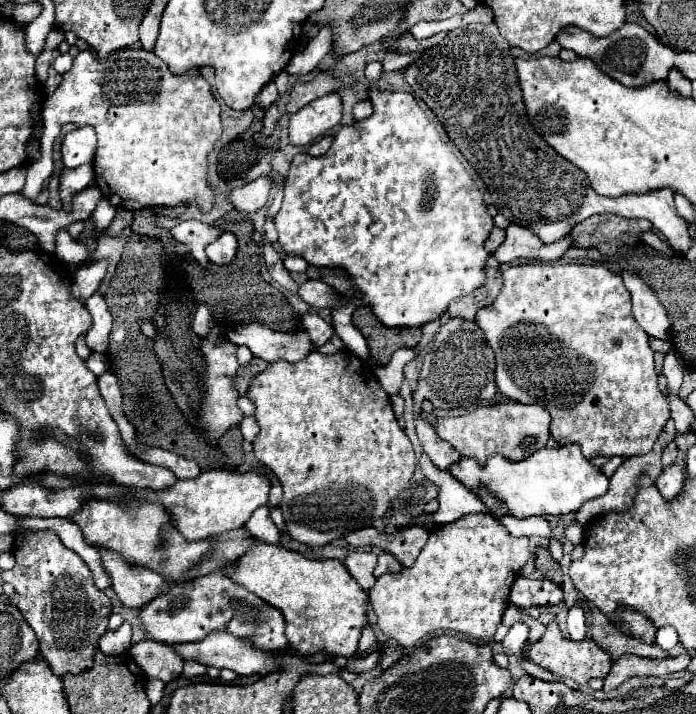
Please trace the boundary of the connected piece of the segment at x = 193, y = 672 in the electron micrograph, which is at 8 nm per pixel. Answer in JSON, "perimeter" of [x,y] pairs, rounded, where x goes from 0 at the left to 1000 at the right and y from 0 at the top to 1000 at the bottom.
{"perimeter":[[[264,926],[264,948],[282,948],[282,945],[296,945],[293,931],[282,929],[282,926]]]}

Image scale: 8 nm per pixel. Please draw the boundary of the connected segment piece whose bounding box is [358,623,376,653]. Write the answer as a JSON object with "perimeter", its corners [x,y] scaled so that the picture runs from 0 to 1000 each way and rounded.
{"perimeter":[[[532,873],[532,875],[526,875],[526,881],[520,884],[520,898],[517,898],[517,909],[514,909],[514,915],[520,915],[520,912],[526,912],[532,903],[537,903],[540,901],[540,884],[537,884],[537,875]]]}

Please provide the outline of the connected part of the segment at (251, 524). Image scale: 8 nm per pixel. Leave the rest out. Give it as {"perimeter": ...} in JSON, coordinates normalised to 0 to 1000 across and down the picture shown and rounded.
{"perimeter":[[[379,707],[379,710],[371,710],[365,716],[365,721],[356,727],[353,732],[353,741],[374,758],[379,761],[399,761],[402,758],[402,744],[397,741],[394,730],[388,727],[388,713]]]}

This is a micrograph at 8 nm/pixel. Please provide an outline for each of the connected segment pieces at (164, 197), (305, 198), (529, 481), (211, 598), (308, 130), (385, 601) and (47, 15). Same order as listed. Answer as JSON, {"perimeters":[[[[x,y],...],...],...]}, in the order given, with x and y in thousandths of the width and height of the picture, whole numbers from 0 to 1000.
{"perimeters":[[[[178,69],[170,74],[161,74],[152,83],[141,83],[132,71],[115,71],[112,80],[106,83],[106,91],[98,102],[89,105],[89,116],[86,122],[78,127],[78,133],[69,136],[69,141],[63,141],[63,153],[60,153],[60,167],[63,167],[63,189],[57,195],[57,223],[52,223],[46,231],[40,231],[37,237],[37,259],[32,273],[40,279],[49,279],[57,273],[63,254],[72,248],[78,239],[76,206],[80,192],[83,192],[83,181],[95,172],[106,172],[109,178],[121,178],[121,175],[132,175],[141,192],[141,206],[138,206],[138,217],[135,217],[135,245],[138,245],[138,259],[141,265],[149,270],[149,276],[170,293],[184,293],[184,296],[198,296],[198,293],[210,293],[210,290],[250,290],[259,284],[282,284],[290,296],[302,296],[305,293],[305,270],[302,262],[296,259],[296,220],[307,203],[307,197],[316,192],[319,186],[319,172],[316,172],[316,147],[313,141],[305,136],[302,119],[299,113],[282,99],[276,97],[273,102],[264,102],[264,108],[250,108],[239,91],[233,91],[233,83],[224,80],[218,71],[207,71],[207,69]]],[[[543,125],[532,127],[532,141],[537,147],[537,161],[532,161],[529,167],[523,167],[511,175],[489,178],[489,183],[480,189],[477,206],[463,220],[445,220],[443,214],[434,214],[434,217],[425,217],[420,223],[414,251],[411,251],[411,262],[408,262],[405,293],[394,304],[397,321],[402,326],[399,340],[405,343],[405,349],[411,354],[431,357],[445,371],[454,371],[454,374],[489,374],[503,385],[506,399],[509,399],[511,408],[506,413],[489,413],[489,424],[483,430],[477,430],[477,458],[480,458],[483,469],[494,478],[497,489],[520,504],[529,501],[530,490],[527,490],[526,475],[514,461],[506,458],[509,433],[532,430],[534,438],[543,444],[543,450],[555,458],[563,458],[563,461],[601,461],[601,458],[606,458],[606,455],[612,455],[624,447],[632,447],[644,436],[644,427],[652,419],[675,413],[678,408],[690,405],[698,396],[698,382],[695,380],[698,380],[701,352],[695,349],[695,338],[701,335],[704,324],[710,321],[710,307],[698,296],[698,282],[695,282],[690,265],[684,262],[684,256],[678,254],[678,248],[672,245],[667,231],[655,223],[655,217],[632,195],[626,178],[615,169],[612,158],[601,147],[601,141],[589,130],[563,130],[563,127],[543,127]]],[[[830,623],[796,629],[784,626],[747,646],[736,646],[716,634],[707,637],[693,654],[681,640],[664,640],[658,648],[647,651],[647,662],[678,690],[687,690],[690,682],[698,682],[698,688],[718,699],[730,718],[741,727],[822,718],[830,716],[836,704],[874,688],[874,671],[859,660],[859,654],[836,640]]],[[[316,800],[284,808],[267,819],[250,819],[239,836],[221,839],[201,856],[201,873],[216,895],[236,903],[287,898],[307,881],[325,881],[339,892],[359,892],[376,909],[402,909],[414,901],[405,859],[391,847],[382,847],[371,833],[353,828],[348,819],[322,808]]],[[[471,130],[451,139],[417,164],[414,192],[420,203],[445,203],[491,167],[491,139],[486,130]]],[[[670,721],[652,732],[632,735],[621,741],[618,755],[606,775],[601,777],[595,794],[578,797],[572,803],[555,803],[543,808],[540,822],[532,825],[532,842],[540,859],[540,875],[560,901],[575,906],[598,906],[606,892],[621,884],[649,881],[670,887],[681,895],[701,898],[710,892],[721,861],[730,850],[733,819],[747,805],[747,797],[764,777],[761,758],[756,752],[733,749],[710,724],[704,721]]],[[[63,1],[60,4],[60,18],[57,24],[52,24],[43,35],[37,35],[37,63],[43,71],[49,71],[52,77],[60,74],[63,69],[63,55],[66,49],[78,41],[78,4],[75,1]]]]}

